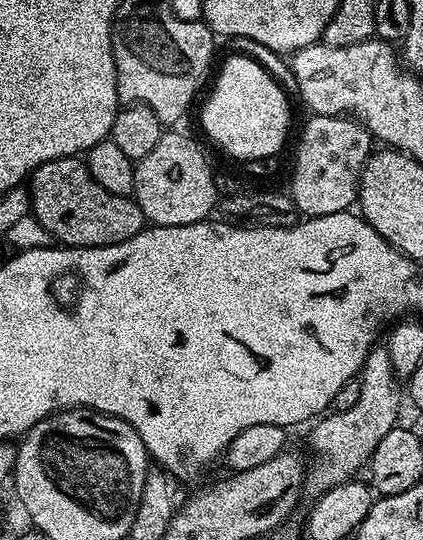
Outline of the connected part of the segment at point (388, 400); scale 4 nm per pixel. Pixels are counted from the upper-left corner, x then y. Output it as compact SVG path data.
M378 344L371 349L370 355L364 360L360 371L362 391L360 400L347 410L334 410L319 417L313 423L314 431L310 434L310 442L318 456L315 464L309 467L308 482L315 495L323 494L336 484L344 484L355 477L358 469L365 467L376 452L376 444L388 436L394 427L399 425L398 405L402 398L398 395L400 379L394 375L392 360L388 360L385 345Z

